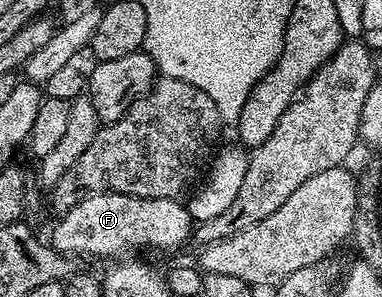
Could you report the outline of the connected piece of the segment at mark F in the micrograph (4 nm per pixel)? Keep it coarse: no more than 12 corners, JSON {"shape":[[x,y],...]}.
{"shape":[[89,195],[57,220],[71,257],[178,247],[192,235],[178,199]]}

